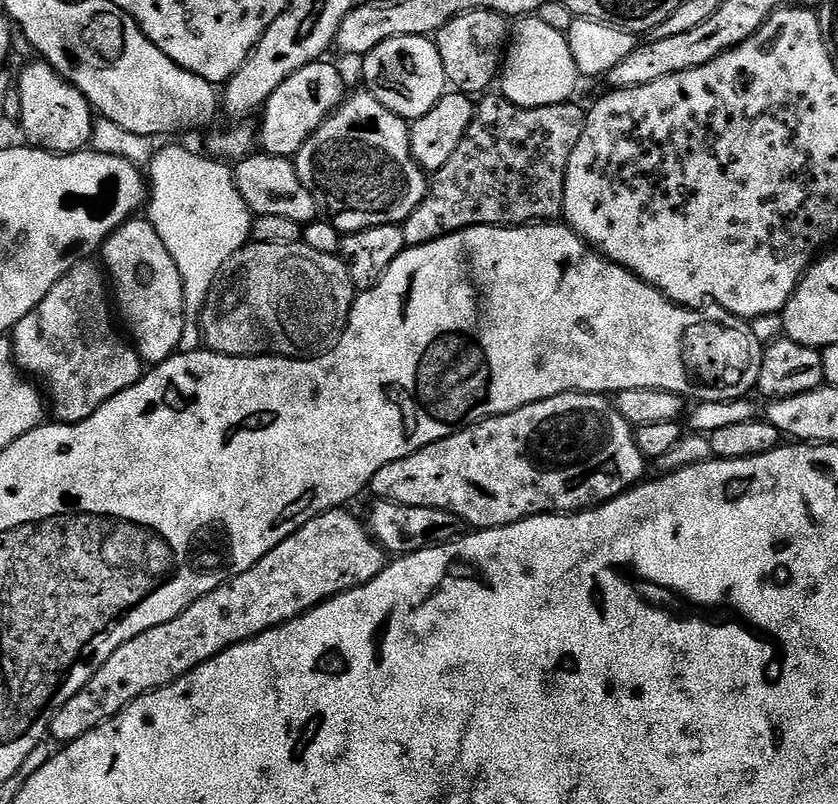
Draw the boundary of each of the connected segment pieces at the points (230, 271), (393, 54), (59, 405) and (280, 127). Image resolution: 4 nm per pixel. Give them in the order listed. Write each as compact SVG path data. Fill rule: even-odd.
M249 242L229 258L224 269L220 271L220 277L214 282L214 286L204 303L204 308L200 311L198 321L200 336L208 343L205 344L207 351L217 352L223 356L269 355L287 356L289 360L311 360L314 356L323 356L340 341L346 330L346 322L350 318L352 303L356 301L357 295L358 290L352 284L350 274L339 255L318 254L318 250L310 250L310 246L306 246L303 242L296 242L296 244L255 244L255 242Z
M427 36L390 38L363 57L364 80L371 92L386 110L409 122L430 114L433 106L446 94L449 87L444 59L438 54L435 43Z
M83 260L76 263L48 291L46 298L42 298L42 302L34 306L26 318L18 321L10 333L16 367L39 381L46 393L51 415L53 412L56 415L53 417L61 424L77 424L90 418L90 414L94 414L94 410L101 408L110 398L137 384L146 371L146 365L135 347L123 335L120 337L118 333L112 332L114 312L110 307L110 288L101 267L92 262Z
M328 63L302 66L298 74L290 74L290 78L286 78L286 82L282 82L282 86L270 94L258 123L258 144L267 155L295 157L296 151L308 141L310 134L314 134L314 130L326 122L328 115L344 103L344 76Z

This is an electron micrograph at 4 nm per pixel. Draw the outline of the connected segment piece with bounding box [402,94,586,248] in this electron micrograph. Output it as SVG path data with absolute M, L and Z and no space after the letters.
M502 94L488 96L484 101L475 105L472 121L462 138L458 142L458 150L450 154L450 162L442 166L442 170L431 173L428 192L422 198L418 210L410 214L410 218L405 220L402 227L404 230L404 243L407 247L422 246L426 242L434 242L443 236L449 236L452 232L461 232L463 228L477 228L478 226L490 226L491 228L515 228L525 224L535 224L537 222L556 222L564 214L564 187L566 186L566 166L570 162L570 154L574 154L574 146L578 146L578 138L582 138L584 129L585 109L579 108L576 102L566 104L555 104L554 106L542 106L541 108L519 108Z

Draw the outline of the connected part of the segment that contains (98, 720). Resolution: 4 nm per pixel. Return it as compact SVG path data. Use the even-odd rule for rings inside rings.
M333 510L316 516L306 526L302 526L290 538L286 538L266 558L262 558L250 570L226 580L222 586L210 590L198 602L194 602L178 618L170 622L162 622L162 626L154 626L154 630L146 630L138 634L130 642L118 646L102 666L98 666L98 674L66 702L54 714L48 723L48 736L57 740L57 745L69 744L71 740L82 738L91 728L98 728L107 720L113 720L128 704L133 704L140 696L173 684L179 676L185 676L202 662L214 658L220 652L225 652L230 646L252 640L266 630L276 628L288 620L298 618L303 612L317 608L323 600L330 599L343 592L354 590L358 586L366 586L386 567L386 553L375 540L372 539L367 527L360 524L348 513L348 510Z

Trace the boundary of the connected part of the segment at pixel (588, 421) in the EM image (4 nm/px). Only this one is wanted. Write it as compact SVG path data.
M563 392L554 398L546 398L542 402L522 406L510 414L492 416L489 420L480 420L476 424L470 424L467 428L461 428L459 432L455 432L450 438L427 444L425 448L406 458L398 458L398 462L390 462L390 466L382 466L382 470L378 470L378 474L374 474L370 492L373 492L373 497L376 500L389 500L402 506L430 506L431 508L450 510L454 514L458 514L458 518L462 518L465 525L476 530L483 530L485 528L501 528L531 516L571 514L596 508L599 504L618 498L623 492L629 492L630 489L641 483L645 479L644 467L646 467L646 461L636 445L633 425L628 424L626 418L622 418L615 403L607 395L594 392Z

